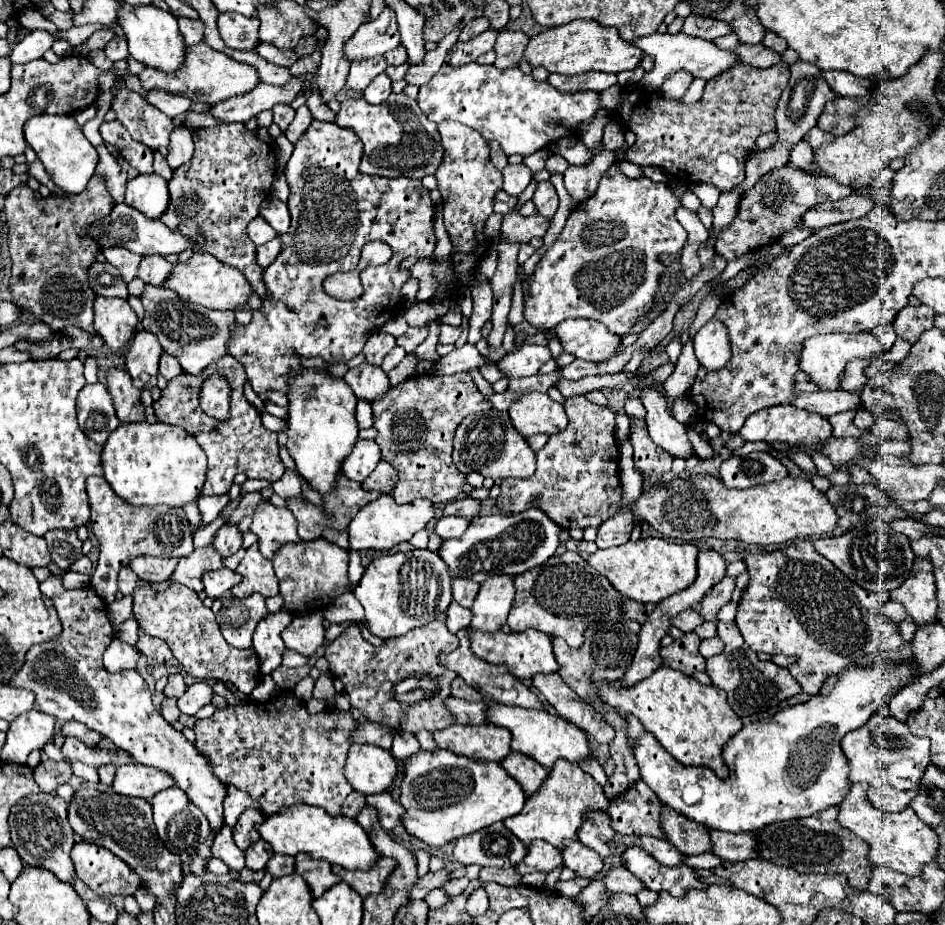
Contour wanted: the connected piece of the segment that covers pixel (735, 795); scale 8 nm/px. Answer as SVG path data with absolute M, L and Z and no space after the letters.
M878 658L872 666L852 666L842 670L840 674L826 678L824 686L820 688L820 694L812 696L808 702L788 706L776 712L772 718L752 722L724 744L722 758L730 770L728 780L720 780L710 768L704 766L682 766L656 742L652 734L644 732L640 736L640 742L636 742L634 750L640 776L664 804L696 820L702 826L724 832L752 832L772 822L812 816L824 808L836 806L848 792L850 766L844 760L844 752L840 750L842 736L850 730L864 726L874 712L878 712L884 704L892 700L892 694L900 686L908 686L908 682L914 682L918 676L920 668L916 668L914 658L898 664L886 664L882 658Z

